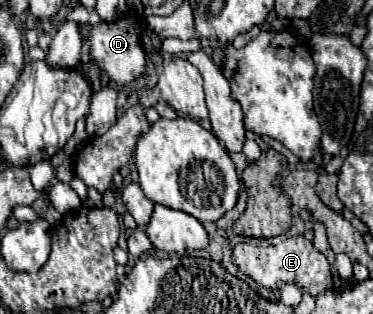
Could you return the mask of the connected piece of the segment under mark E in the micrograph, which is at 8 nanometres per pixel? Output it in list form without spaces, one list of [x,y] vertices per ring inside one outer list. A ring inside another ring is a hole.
[[[303,235],[287,237],[285,241],[281,241],[277,245],[265,245],[265,247],[237,243],[233,247],[233,263],[237,265],[237,269],[241,273],[245,273],[247,277],[251,277],[255,283],[259,283],[261,287],[265,287],[269,291],[279,291],[283,285],[291,283],[297,289],[309,293],[311,297],[317,297],[319,293],[333,287],[331,269],[329,269],[325,255],[319,253],[313,247],[313,243],[309,239],[305,239]]]

